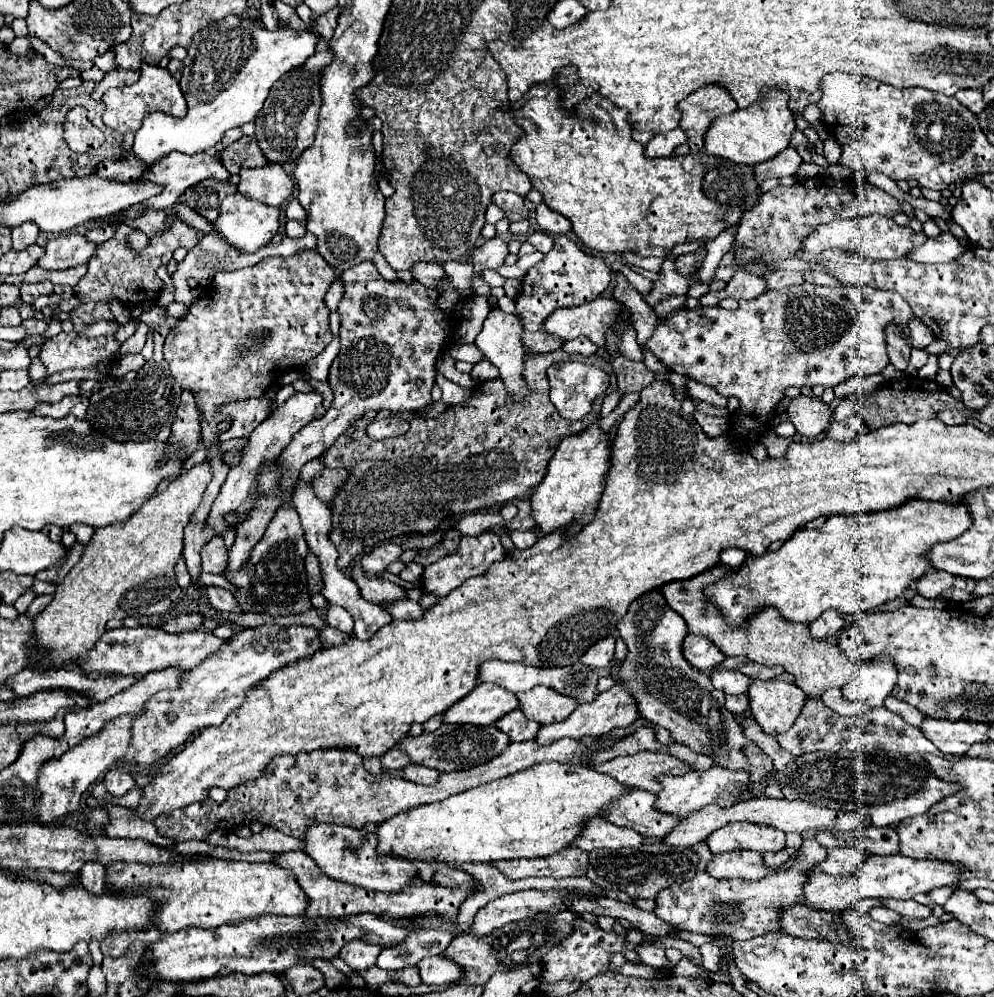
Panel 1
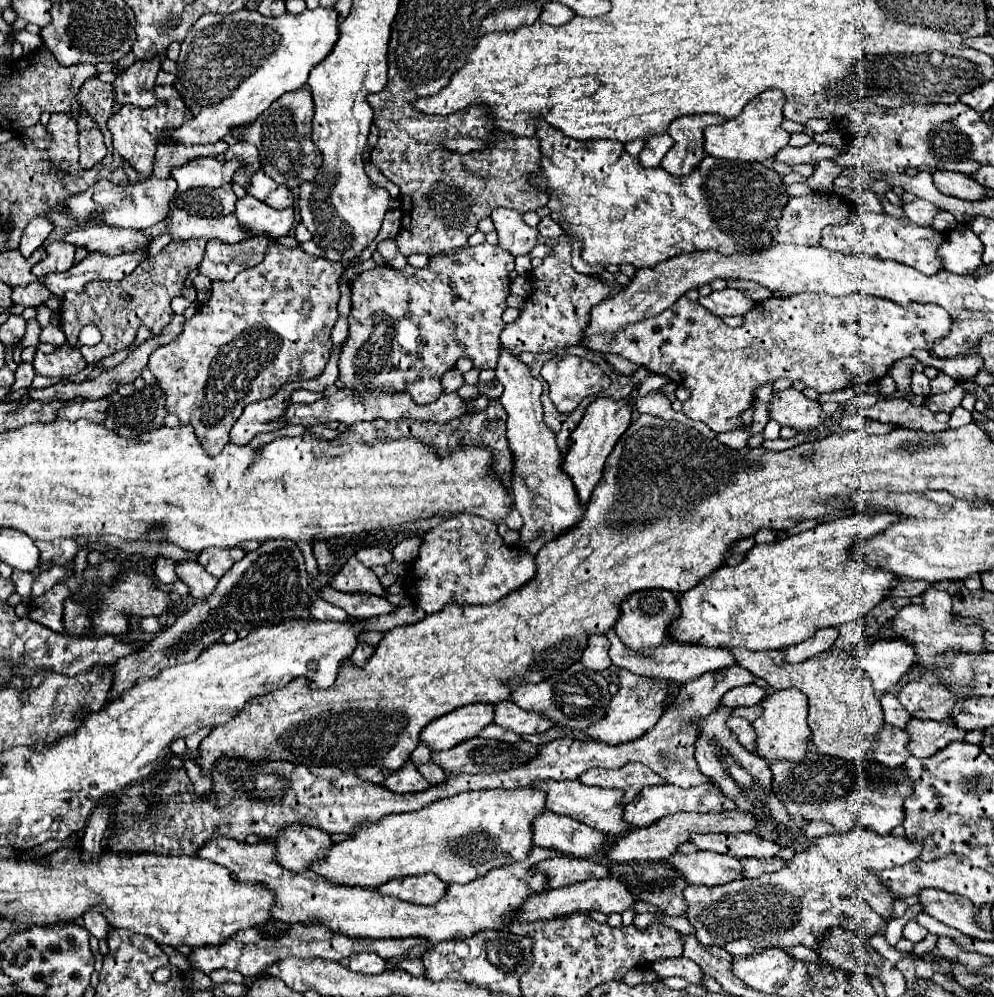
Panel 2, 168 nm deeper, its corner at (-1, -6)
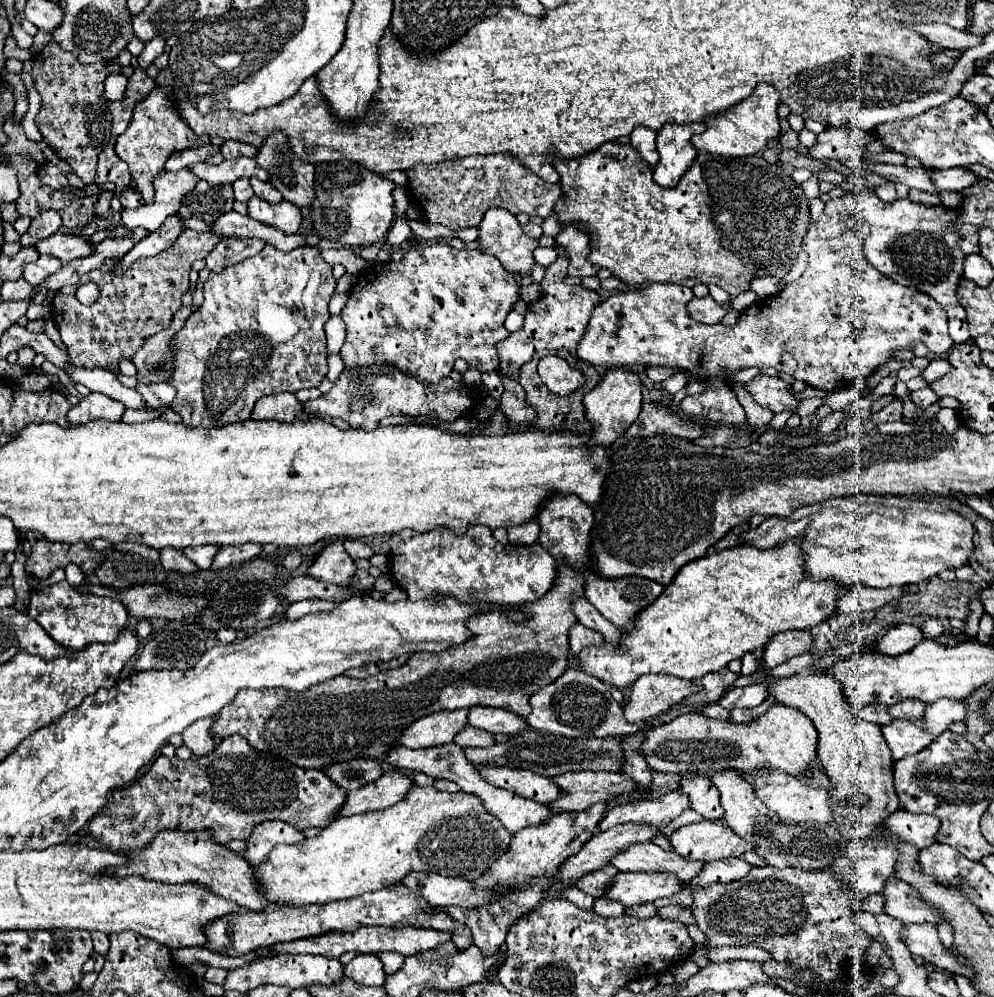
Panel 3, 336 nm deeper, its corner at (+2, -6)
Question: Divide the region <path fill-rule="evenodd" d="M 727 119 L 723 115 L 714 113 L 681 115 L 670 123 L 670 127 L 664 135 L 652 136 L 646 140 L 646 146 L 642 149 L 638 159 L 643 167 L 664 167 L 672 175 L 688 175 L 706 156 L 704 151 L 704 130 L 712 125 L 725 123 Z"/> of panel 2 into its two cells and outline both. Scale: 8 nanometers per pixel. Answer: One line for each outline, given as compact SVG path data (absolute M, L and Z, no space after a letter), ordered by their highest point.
M714 113L681 115L670 123L667 131L674 139L670 152L664 155L661 167L672 175L688 175L706 156L704 130L712 125L725 123L723 115Z
M669 133L649 137L646 140L646 146L638 155L641 165L647 168L661 166L664 155L670 152L674 142Z

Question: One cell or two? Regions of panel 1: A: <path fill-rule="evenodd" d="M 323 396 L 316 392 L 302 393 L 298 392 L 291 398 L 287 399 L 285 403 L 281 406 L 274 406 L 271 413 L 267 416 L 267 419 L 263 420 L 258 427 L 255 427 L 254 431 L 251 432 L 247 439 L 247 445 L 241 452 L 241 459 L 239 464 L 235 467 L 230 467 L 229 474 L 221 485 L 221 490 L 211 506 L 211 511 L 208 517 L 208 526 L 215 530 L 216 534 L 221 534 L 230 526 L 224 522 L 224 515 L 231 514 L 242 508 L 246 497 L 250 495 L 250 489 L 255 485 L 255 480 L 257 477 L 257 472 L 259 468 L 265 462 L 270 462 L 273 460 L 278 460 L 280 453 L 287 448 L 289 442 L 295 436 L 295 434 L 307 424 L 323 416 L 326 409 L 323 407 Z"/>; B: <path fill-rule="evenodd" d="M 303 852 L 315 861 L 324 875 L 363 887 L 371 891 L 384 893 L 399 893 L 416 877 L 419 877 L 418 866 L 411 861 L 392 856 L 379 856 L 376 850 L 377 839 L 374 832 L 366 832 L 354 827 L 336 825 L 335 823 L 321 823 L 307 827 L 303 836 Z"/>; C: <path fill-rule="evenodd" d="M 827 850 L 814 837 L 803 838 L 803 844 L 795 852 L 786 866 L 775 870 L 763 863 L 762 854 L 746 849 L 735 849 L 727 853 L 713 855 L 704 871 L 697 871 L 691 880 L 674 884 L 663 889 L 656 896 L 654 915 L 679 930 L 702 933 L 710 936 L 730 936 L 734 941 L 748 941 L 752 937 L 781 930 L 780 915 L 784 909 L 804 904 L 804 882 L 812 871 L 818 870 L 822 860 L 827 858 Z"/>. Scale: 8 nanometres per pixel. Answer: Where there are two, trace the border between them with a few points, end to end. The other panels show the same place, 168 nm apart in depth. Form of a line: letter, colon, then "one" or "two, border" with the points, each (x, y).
A: one
B: one
C: two, border (774, 870), (766, 877), (757, 880), (749, 878), (715, 878), (705, 872)

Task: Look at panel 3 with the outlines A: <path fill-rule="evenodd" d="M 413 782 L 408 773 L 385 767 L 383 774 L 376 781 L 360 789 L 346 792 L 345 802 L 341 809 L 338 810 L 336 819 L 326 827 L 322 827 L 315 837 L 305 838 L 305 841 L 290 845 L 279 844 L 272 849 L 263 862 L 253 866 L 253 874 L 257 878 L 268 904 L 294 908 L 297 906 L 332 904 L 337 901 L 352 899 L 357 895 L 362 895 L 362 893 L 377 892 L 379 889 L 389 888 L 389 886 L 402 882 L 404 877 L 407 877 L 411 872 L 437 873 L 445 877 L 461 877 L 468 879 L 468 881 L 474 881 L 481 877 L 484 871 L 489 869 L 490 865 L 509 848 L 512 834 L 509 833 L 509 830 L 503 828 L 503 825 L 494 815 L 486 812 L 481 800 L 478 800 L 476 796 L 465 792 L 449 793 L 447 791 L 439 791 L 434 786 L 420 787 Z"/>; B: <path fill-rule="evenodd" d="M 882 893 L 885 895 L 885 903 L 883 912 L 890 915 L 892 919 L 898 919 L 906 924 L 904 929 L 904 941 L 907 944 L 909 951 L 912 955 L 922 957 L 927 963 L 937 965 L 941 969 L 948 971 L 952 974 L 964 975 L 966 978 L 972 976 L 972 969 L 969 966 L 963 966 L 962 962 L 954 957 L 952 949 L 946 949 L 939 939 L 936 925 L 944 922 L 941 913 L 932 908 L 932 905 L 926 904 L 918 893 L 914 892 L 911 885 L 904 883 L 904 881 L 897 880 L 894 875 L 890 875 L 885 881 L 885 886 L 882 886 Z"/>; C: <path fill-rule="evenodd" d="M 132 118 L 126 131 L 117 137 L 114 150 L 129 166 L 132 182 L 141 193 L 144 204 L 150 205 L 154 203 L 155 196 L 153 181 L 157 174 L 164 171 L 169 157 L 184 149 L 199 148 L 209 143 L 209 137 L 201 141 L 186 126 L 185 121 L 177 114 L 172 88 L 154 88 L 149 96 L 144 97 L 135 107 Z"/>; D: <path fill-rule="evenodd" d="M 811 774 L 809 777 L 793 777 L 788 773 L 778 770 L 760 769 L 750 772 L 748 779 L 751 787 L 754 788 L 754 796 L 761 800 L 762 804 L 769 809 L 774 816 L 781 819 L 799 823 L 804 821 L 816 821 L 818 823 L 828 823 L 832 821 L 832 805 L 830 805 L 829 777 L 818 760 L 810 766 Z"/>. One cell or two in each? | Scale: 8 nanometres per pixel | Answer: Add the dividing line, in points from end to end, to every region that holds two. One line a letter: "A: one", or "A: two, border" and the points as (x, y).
A: two, border (414, 784), (399, 801), (385, 808), (336, 817)
B: two, border (906, 924), (922, 923), (925, 921), (935, 925)
C: one
D: one

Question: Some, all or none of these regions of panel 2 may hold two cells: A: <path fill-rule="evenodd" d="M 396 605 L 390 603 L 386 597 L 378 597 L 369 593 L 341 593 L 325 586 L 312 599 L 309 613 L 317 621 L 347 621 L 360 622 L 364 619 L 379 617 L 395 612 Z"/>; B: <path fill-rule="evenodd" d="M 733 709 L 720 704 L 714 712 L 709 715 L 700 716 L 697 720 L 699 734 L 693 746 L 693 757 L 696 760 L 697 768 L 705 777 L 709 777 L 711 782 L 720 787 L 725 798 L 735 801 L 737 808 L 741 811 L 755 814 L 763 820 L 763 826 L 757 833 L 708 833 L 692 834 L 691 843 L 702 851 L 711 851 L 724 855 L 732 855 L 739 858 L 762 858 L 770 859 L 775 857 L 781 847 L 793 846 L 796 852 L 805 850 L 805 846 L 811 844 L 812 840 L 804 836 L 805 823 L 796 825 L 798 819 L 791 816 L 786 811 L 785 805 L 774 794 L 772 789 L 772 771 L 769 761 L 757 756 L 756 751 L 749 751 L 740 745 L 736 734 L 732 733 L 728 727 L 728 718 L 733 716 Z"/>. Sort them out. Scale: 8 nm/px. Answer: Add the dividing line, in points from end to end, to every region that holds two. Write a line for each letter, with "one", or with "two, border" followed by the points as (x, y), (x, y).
A: two, border (316, 596), (339, 606), (350, 619)
B: two, border (756, 834), (770, 840), (775, 840), (781, 846)

